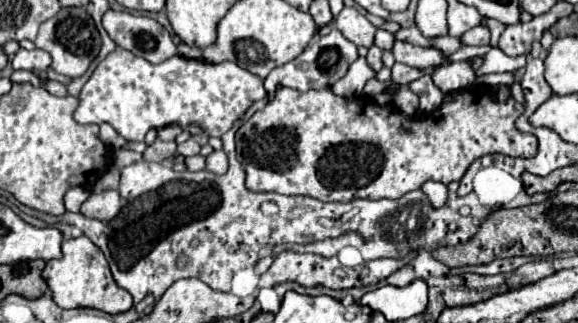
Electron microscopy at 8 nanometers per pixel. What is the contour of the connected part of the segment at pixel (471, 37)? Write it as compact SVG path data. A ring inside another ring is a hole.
M479 24L477 28L467 30L467 32L461 36L461 42L463 42L463 44L473 44L473 46L489 44L489 36L491 36L491 30L489 30L487 26Z

